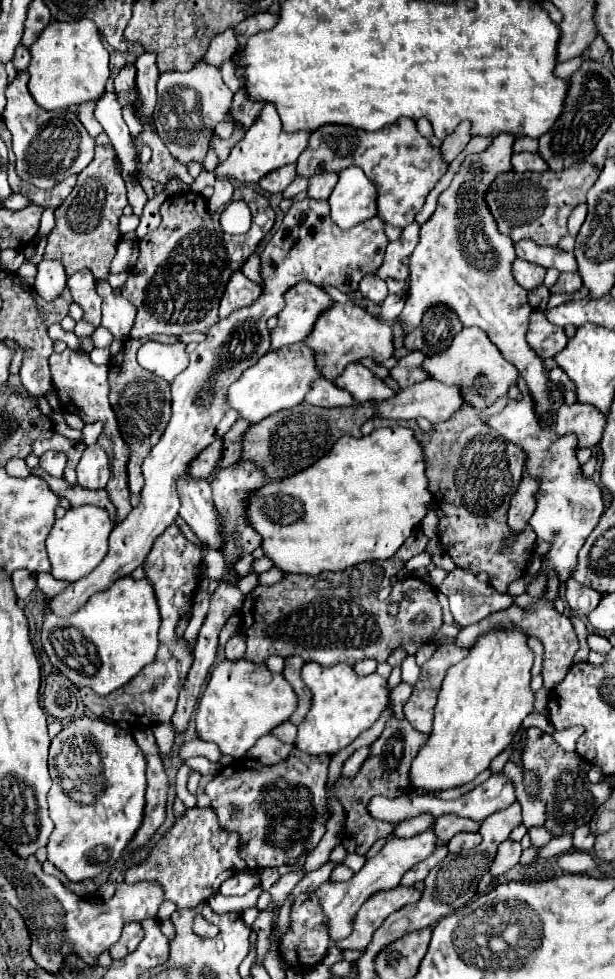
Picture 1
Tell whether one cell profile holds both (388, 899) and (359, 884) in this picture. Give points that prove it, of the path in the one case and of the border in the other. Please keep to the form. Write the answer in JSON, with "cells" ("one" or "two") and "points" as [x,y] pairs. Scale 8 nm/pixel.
{"cells":"two","points":[[336,945],[338,941],[351,936],[357,912],[373,894],[381,890],[390,890],[400,885]]}

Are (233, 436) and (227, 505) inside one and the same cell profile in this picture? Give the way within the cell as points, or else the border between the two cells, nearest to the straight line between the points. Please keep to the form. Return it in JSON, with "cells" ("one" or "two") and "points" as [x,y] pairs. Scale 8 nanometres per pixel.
{"cells":"two","points":[[218,469],[229,467],[231,464],[236,464],[240,461]]}

